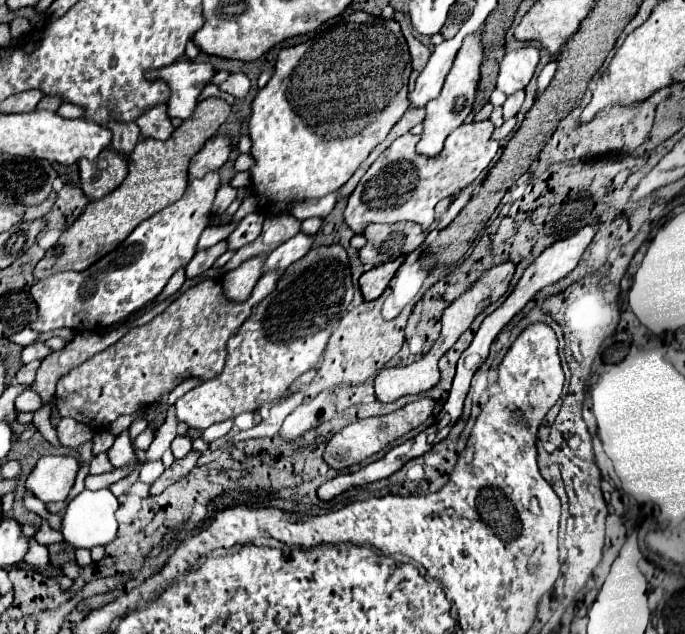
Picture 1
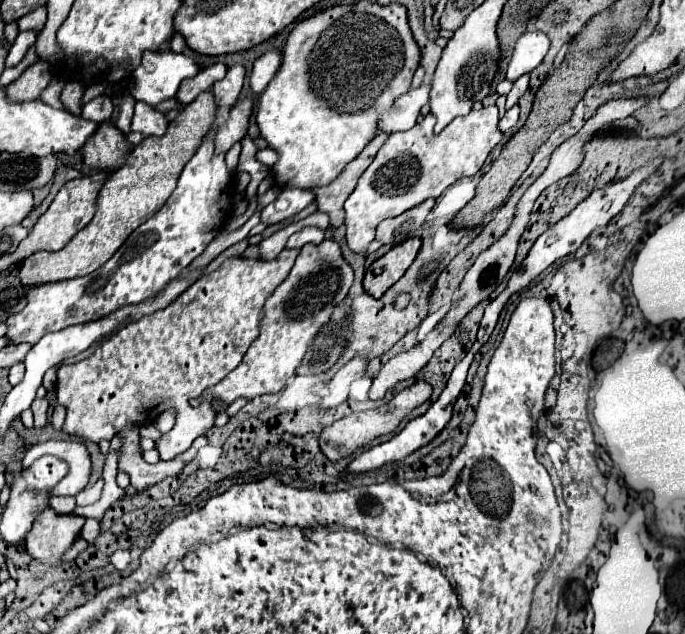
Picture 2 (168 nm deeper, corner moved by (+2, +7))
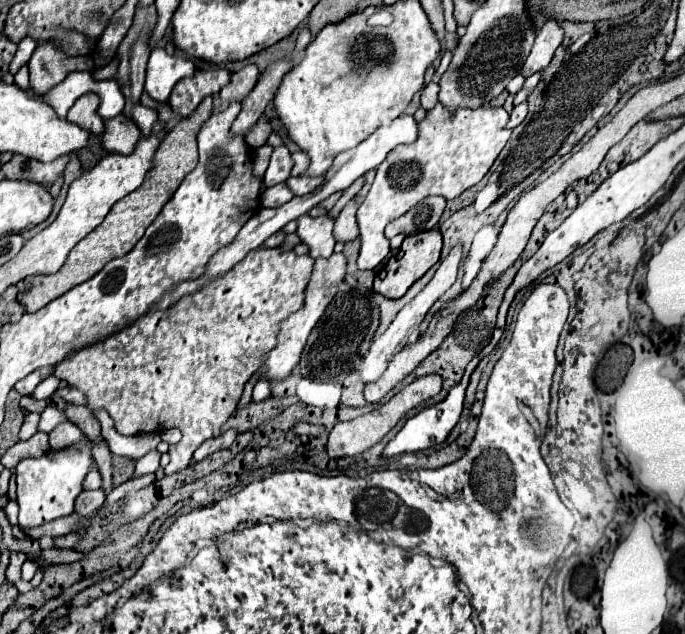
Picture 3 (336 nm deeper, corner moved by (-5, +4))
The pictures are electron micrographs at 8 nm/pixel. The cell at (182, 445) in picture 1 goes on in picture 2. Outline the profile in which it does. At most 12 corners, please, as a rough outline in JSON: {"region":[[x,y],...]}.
{"region":[[298,249],[226,259],[56,381],[94,443],[174,409],[162,461],[206,435]]}

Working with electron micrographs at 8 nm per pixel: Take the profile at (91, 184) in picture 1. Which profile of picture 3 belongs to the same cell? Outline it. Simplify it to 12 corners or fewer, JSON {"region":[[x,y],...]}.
{"region":[[125,114],[105,120],[107,152],[131,154],[141,130]]}

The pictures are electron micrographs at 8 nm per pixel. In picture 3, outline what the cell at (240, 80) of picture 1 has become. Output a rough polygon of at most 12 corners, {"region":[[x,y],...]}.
{"region":[[247,64],[233,72],[219,94],[225,110],[233,100],[243,100],[257,84],[259,70]]}

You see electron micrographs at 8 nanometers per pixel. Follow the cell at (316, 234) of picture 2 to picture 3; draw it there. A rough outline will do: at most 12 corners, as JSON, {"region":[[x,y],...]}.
{"region":[[329,216],[297,220],[297,236],[312,258],[333,254],[335,220]]}

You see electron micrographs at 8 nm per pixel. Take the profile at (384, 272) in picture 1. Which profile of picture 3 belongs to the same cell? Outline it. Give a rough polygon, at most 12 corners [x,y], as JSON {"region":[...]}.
{"region":[[439,230],[407,236],[375,276],[375,292],[401,298],[439,260]]}

